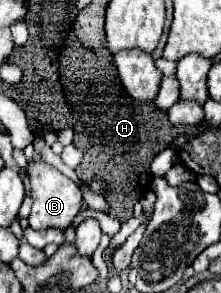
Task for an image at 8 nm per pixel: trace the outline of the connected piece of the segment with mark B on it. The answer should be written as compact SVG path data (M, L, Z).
M34 161L28 165L28 177L30 177L30 191L32 191L32 211L28 217L28 223L32 229L68 229L68 225L72 223L72 219L76 217L76 213L82 207L82 193L78 189L78 185L68 179L66 175L62 175L58 169L54 169L52 165L44 163L44 161Z

